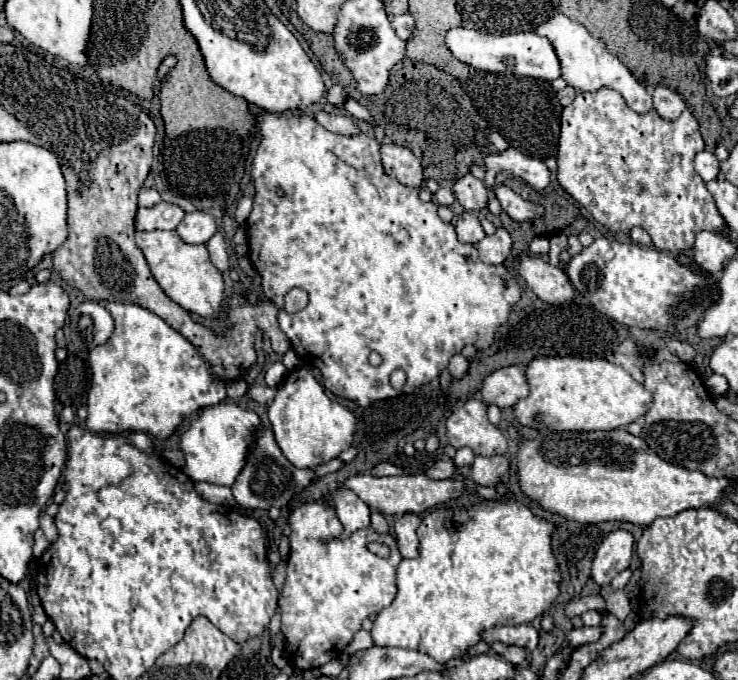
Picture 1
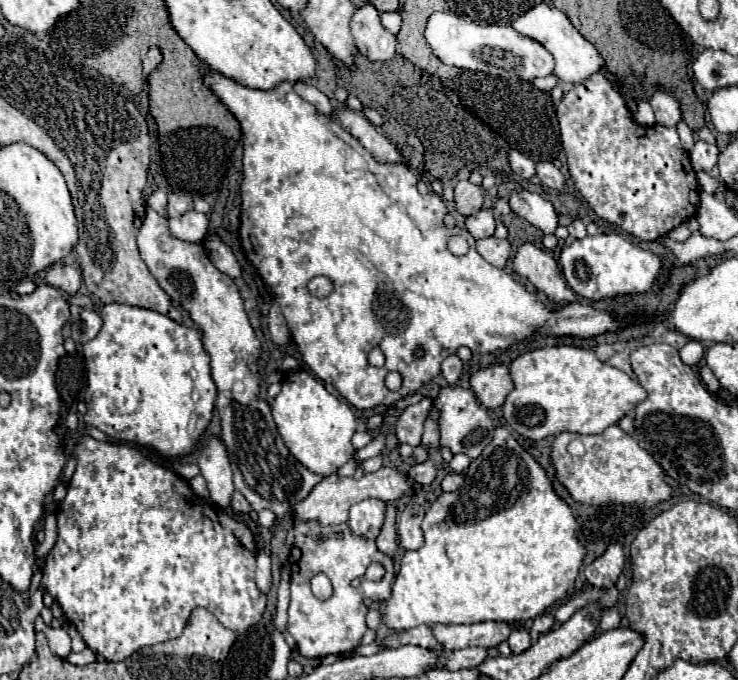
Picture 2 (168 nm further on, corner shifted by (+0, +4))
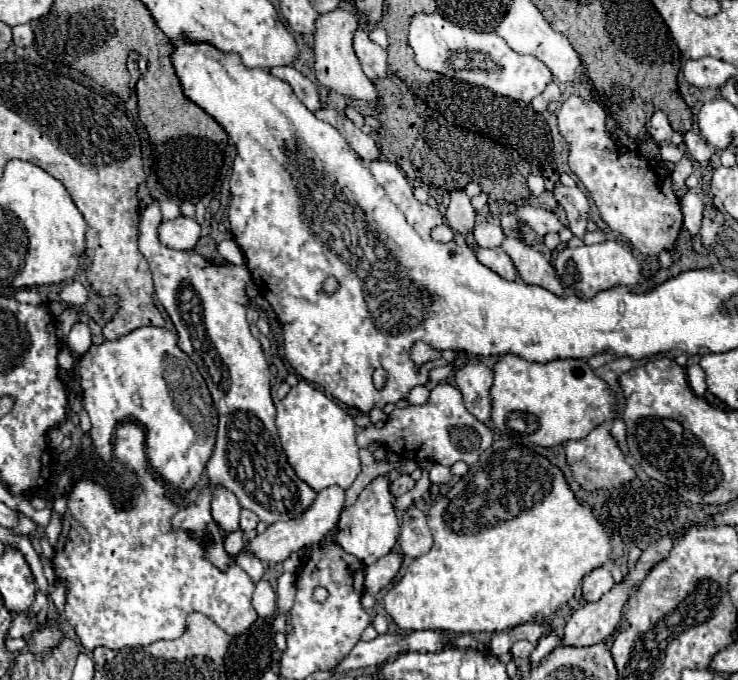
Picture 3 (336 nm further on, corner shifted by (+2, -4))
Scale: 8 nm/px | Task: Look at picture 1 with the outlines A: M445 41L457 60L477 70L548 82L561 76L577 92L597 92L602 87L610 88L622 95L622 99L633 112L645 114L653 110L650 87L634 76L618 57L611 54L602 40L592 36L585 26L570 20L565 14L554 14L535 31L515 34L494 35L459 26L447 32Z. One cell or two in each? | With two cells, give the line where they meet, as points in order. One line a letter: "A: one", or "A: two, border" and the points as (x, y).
A: two, border (534, 31), (539, 35), (543, 35), (553, 46), (561, 66), (561, 76)

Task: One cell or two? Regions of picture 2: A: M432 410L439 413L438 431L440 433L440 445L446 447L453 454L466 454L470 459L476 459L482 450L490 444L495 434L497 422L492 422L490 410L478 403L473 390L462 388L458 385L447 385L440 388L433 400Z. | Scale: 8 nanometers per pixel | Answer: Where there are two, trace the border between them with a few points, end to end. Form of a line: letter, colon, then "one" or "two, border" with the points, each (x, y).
A: one

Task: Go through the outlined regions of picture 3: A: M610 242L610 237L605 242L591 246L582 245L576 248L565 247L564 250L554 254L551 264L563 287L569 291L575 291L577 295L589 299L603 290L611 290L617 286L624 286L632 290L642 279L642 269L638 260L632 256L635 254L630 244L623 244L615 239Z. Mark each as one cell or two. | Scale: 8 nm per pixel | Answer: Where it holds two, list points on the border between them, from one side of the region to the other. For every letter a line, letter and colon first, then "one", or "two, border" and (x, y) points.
A: one

